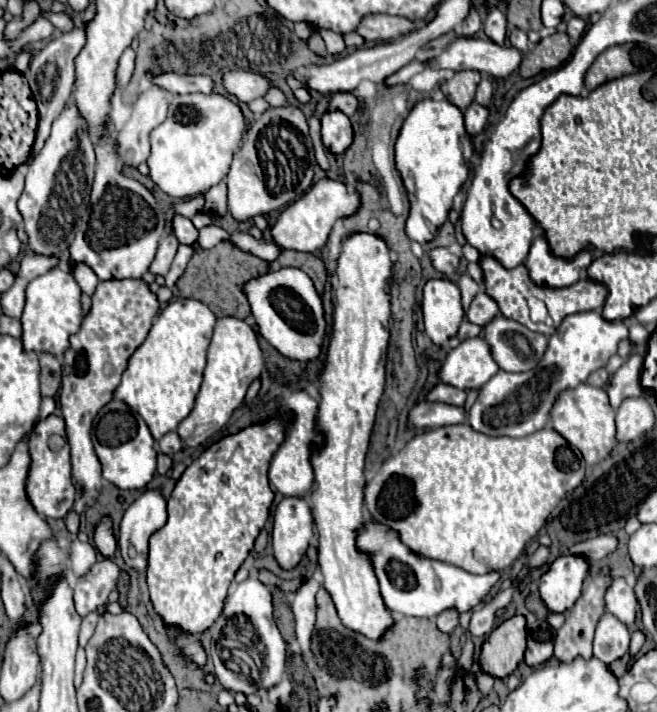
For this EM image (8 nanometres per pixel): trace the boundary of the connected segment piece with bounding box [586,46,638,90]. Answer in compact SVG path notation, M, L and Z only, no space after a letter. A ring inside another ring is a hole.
M612 46L606 52L602 52L586 72L586 88L594 90L608 80L616 80L620 76L634 74L634 72L638 70L632 64L628 52L622 50L620 46Z

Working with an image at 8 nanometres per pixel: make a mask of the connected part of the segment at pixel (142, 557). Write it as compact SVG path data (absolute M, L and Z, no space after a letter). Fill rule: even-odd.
M158 490L144 492L130 508L124 512L120 522L118 546L126 566L146 572L148 558L148 540L150 536L166 524L166 500Z

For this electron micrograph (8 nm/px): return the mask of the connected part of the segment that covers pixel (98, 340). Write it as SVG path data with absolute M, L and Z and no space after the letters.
M108 280L100 282L92 296L92 310L84 316L82 328L70 338L70 350L62 360L60 410L66 422L66 434L72 456L72 480L80 488L74 500L74 510L82 514L94 506L102 490L102 474L94 456L90 430L94 416L112 400L112 392L120 384L120 376L128 366L132 352L146 340L148 330L158 314L158 298L148 284L138 280Z

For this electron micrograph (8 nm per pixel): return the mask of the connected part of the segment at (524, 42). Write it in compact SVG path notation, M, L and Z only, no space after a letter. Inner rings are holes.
M512 28L510 34L508 34L508 40L510 40L512 46L518 48L522 54L528 52L528 36L526 36L524 30L520 30L520 28Z

